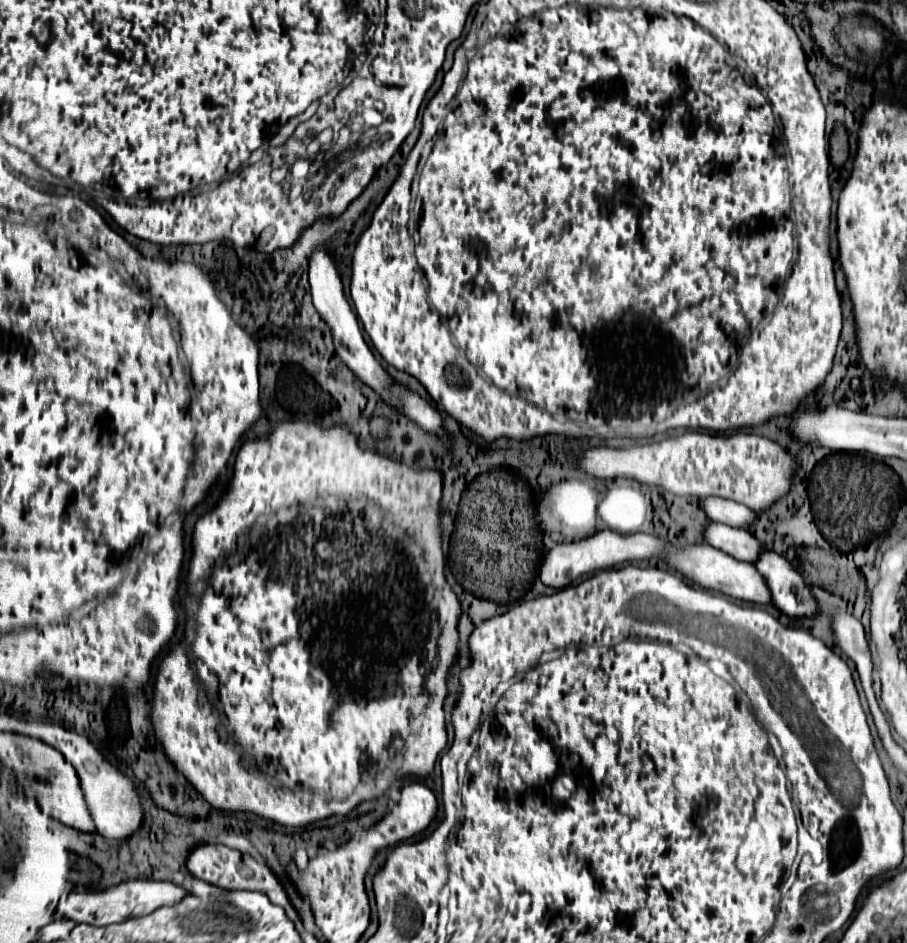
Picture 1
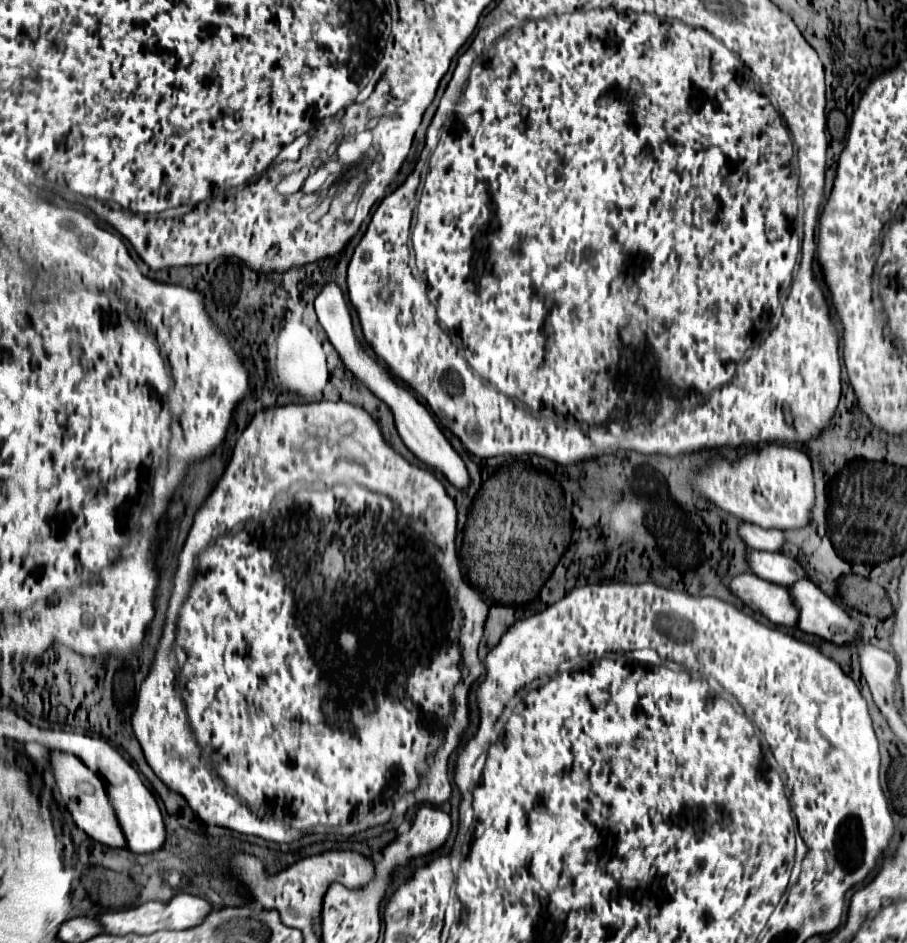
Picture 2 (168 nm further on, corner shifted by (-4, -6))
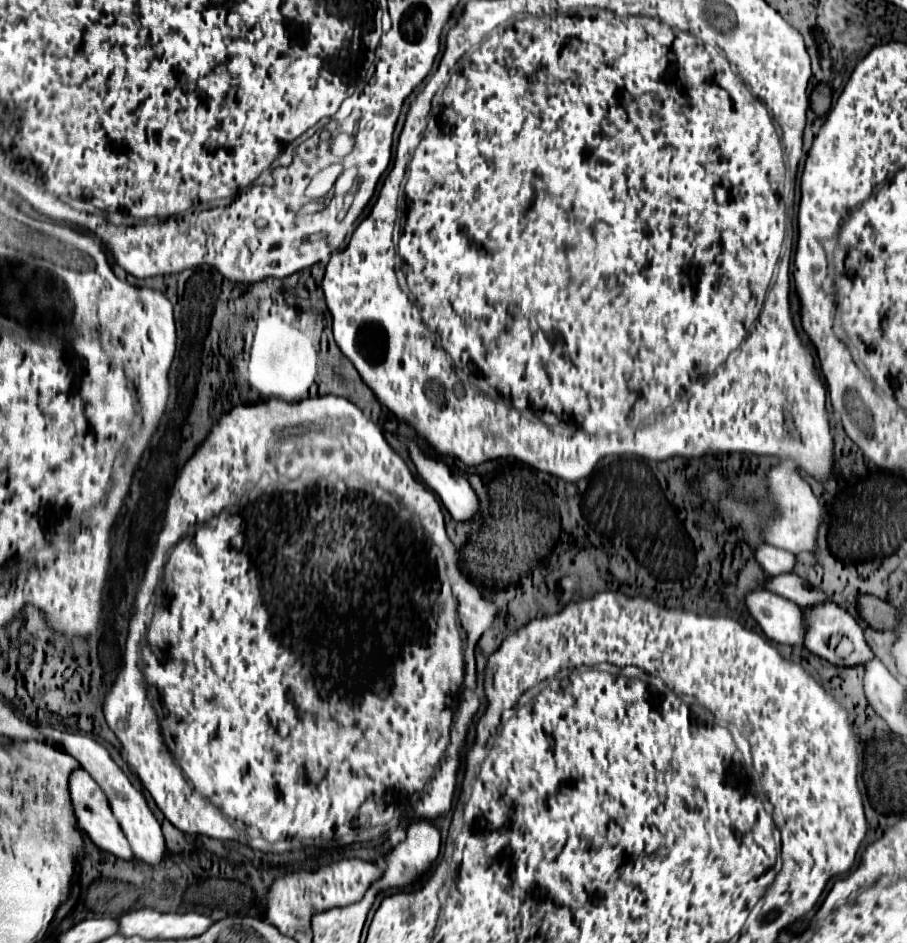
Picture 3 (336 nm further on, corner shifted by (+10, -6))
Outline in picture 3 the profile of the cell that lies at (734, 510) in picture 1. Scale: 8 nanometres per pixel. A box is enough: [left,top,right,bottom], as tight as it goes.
[755,542,795,576]

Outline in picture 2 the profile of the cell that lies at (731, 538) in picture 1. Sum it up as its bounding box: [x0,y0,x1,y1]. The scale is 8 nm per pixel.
[747,550,807,588]

